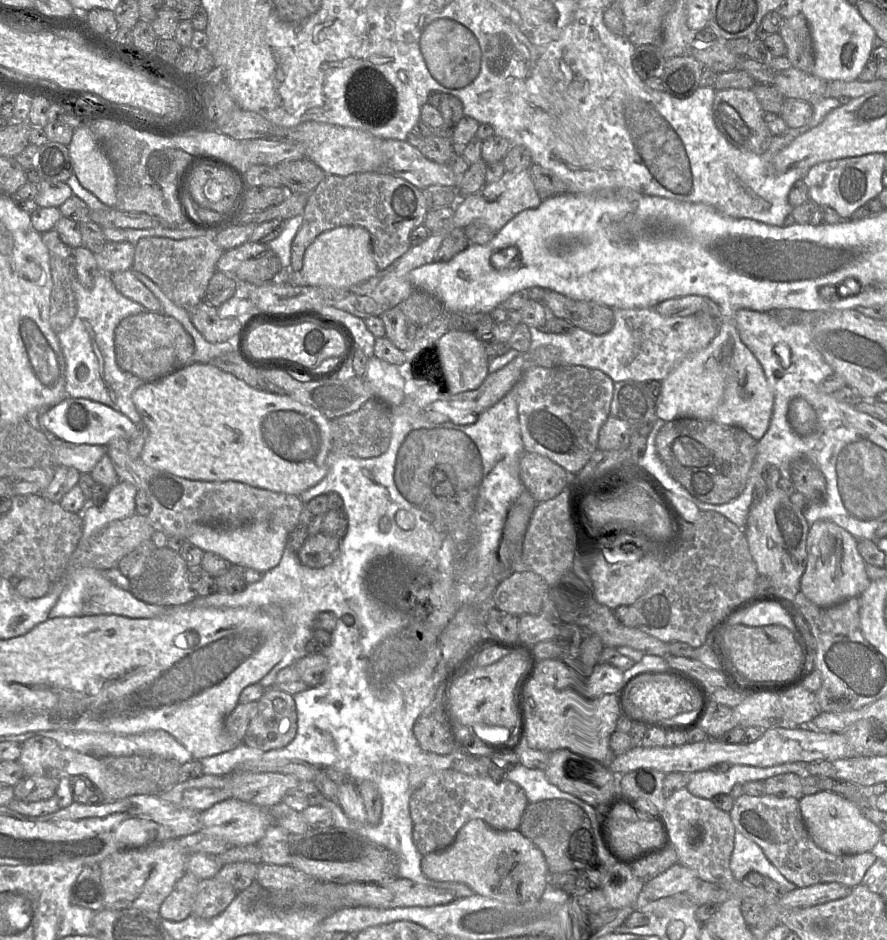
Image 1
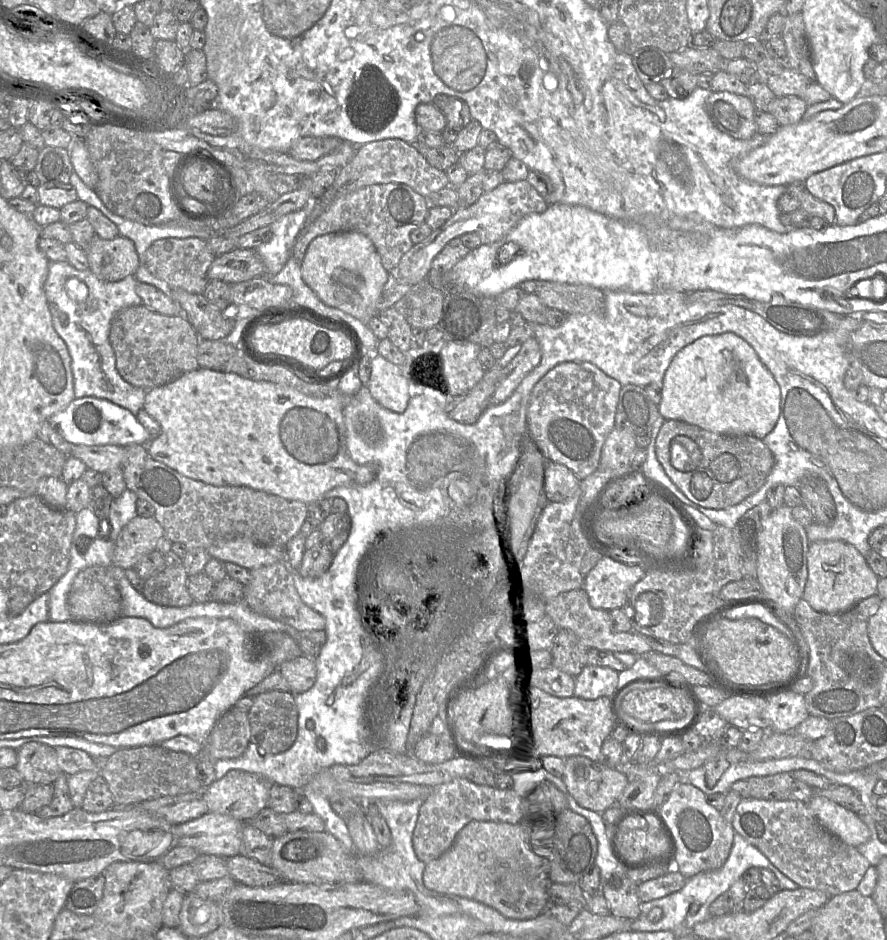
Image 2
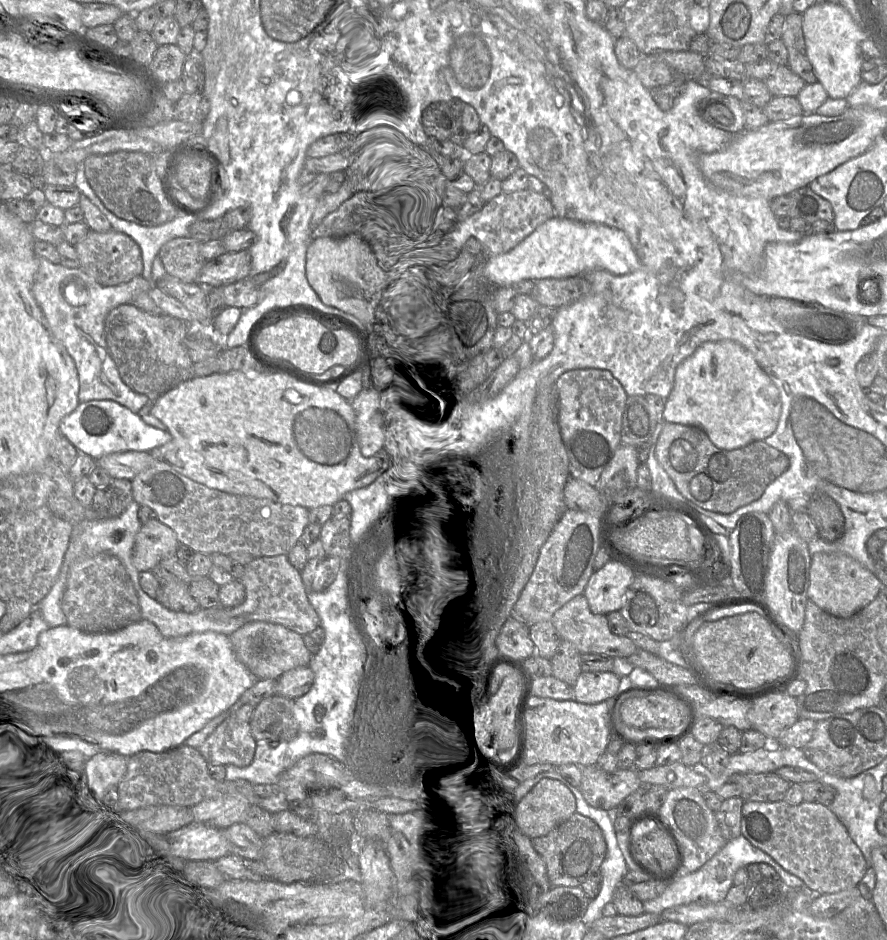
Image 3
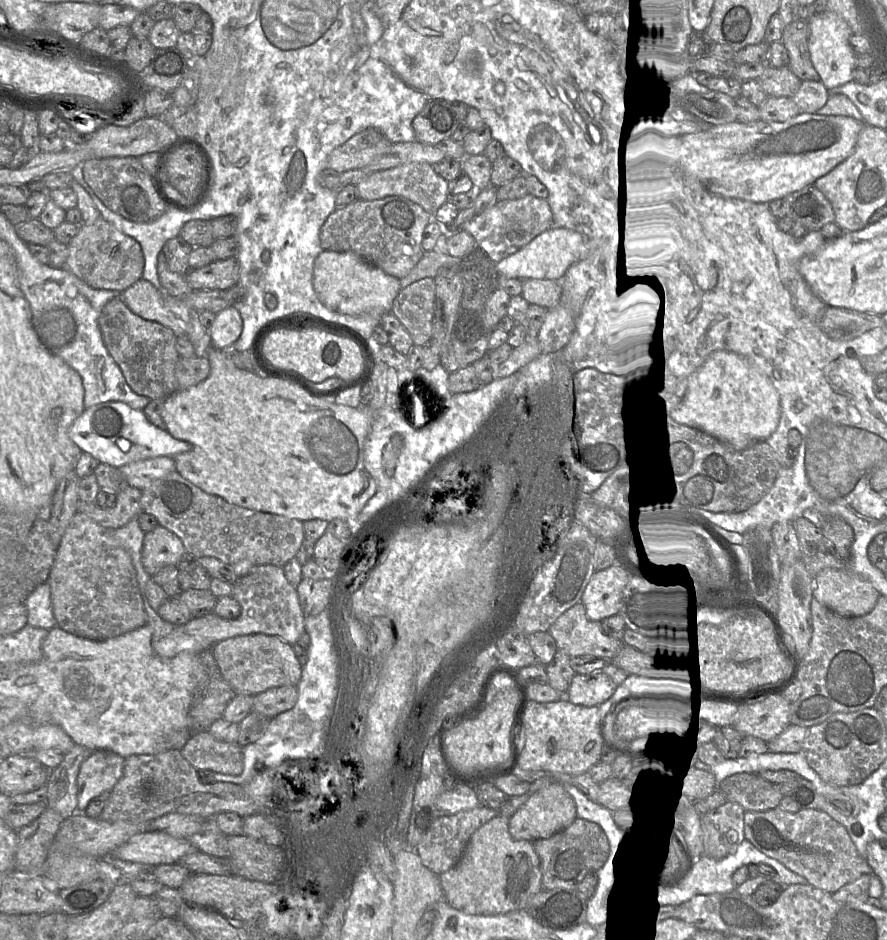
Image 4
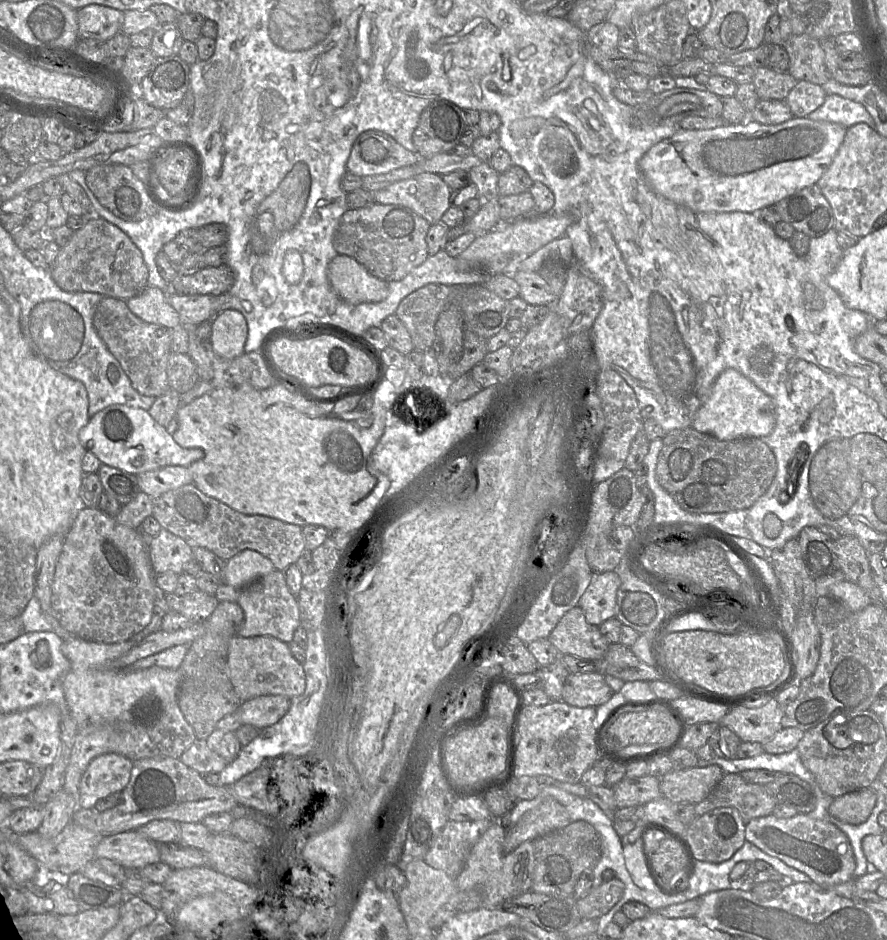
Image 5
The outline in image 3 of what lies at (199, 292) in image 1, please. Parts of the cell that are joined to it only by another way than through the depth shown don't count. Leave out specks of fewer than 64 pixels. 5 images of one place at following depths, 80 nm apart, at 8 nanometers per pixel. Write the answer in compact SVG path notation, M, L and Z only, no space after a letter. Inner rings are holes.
M174 238L166 242L157 255L166 274L186 283L196 283L206 263L199 253L201 244L192 238Z

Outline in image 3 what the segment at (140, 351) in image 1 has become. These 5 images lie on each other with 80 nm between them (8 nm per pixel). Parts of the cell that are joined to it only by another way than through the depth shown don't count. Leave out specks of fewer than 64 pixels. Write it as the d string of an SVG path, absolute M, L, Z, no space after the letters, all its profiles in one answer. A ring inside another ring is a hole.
M121 304L105 319L108 349L119 366L122 380L135 392L155 401L182 382L194 377L185 340L186 323L166 314L154 315L133 304Z

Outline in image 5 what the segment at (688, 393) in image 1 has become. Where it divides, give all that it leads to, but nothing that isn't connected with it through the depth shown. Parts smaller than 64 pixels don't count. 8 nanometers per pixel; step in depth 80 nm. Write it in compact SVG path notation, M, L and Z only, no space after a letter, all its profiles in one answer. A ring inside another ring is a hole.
M729 368L715 381L710 395L695 413L690 427L719 440L734 440L742 437L763 438L773 431L775 422L772 399L746 376Z

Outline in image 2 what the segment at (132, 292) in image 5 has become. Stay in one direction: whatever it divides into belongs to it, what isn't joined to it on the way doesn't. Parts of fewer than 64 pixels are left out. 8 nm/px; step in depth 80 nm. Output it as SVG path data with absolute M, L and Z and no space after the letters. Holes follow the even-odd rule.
M96 235L84 251L89 270L103 281L120 281L134 275L140 266L134 243L120 235L114 239L102 239Z

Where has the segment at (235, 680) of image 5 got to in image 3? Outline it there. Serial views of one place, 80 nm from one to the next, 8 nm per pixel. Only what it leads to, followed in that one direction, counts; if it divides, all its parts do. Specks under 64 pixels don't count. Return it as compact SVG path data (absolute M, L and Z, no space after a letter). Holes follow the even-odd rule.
M261 621L247 623L230 636L237 659L256 680L278 679L284 672L308 666L312 655L303 642L303 636L278 624Z

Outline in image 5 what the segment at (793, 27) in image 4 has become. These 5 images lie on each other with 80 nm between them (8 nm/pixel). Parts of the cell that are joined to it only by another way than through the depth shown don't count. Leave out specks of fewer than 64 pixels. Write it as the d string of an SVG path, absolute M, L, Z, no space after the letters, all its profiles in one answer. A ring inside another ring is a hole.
M792 35L783 42L789 56L788 73L797 81L822 86L830 79L822 43L808 35Z

